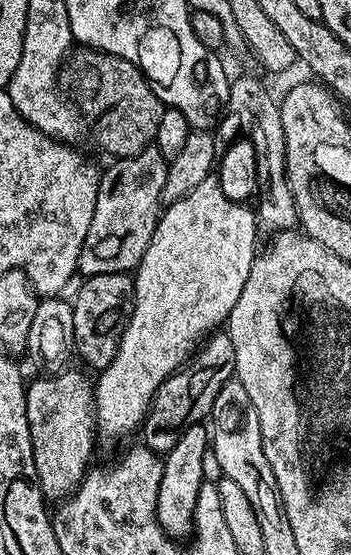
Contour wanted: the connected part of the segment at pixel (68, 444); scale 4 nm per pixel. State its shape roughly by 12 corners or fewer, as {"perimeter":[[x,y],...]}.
{"perimeter":[[64,368],[27,388],[43,497],[66,500],[95,450],[95,384]]}

